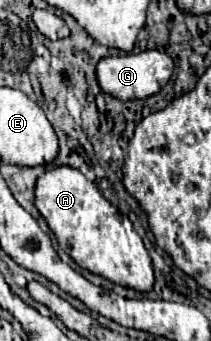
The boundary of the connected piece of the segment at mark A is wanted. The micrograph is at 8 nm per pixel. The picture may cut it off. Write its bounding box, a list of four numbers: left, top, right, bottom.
[34,168,154,292]

